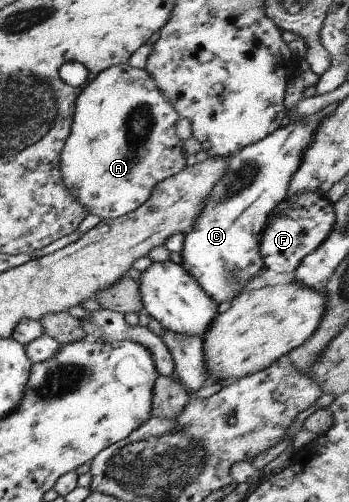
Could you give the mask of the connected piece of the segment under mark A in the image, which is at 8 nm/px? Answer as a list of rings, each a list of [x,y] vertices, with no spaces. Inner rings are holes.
[[[124,63],[103,69],[96,74],[96,77],[93,77],[86,85],[77,90],[69,134],[59,155],[59,170],[66,189],[79,201],[79,204],[82,204],[88,210],[88,214],[96,214],[100,220],[111,220],[118,216],[124,216],[136,209],[146,201],[156,183],[177,174],[186,165],[186,149],[183,148],[184,141],[178,140],[176,133],[174,133],[174,124],[177,119],[180,119],[179,114],[164,99],[159,89],[156,89],[152,78],[144,68],[132,68],[127,63]]]

